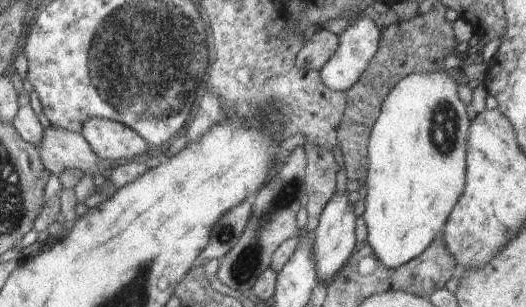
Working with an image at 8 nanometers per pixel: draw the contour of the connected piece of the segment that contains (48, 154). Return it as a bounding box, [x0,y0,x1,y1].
[37,126,112,181]

